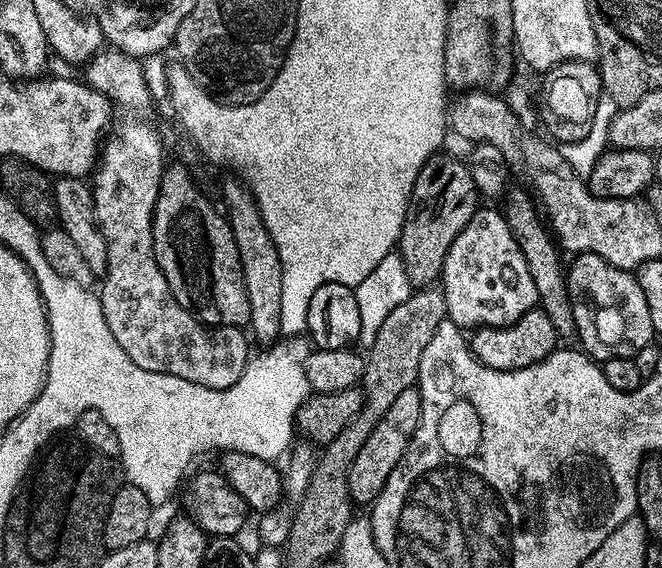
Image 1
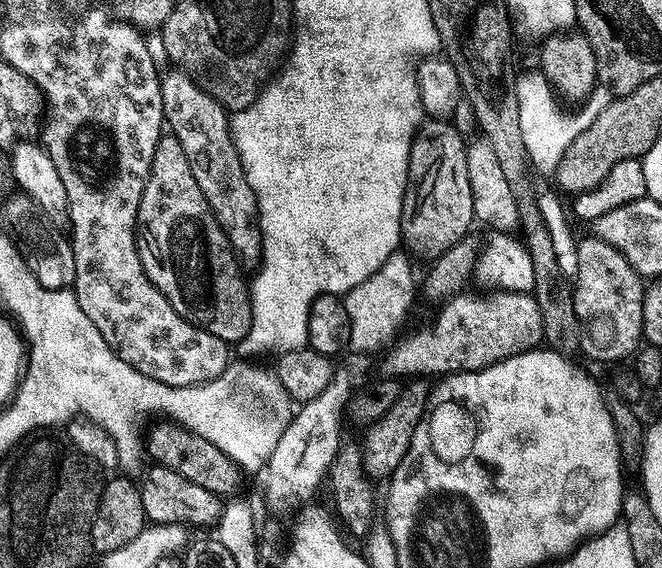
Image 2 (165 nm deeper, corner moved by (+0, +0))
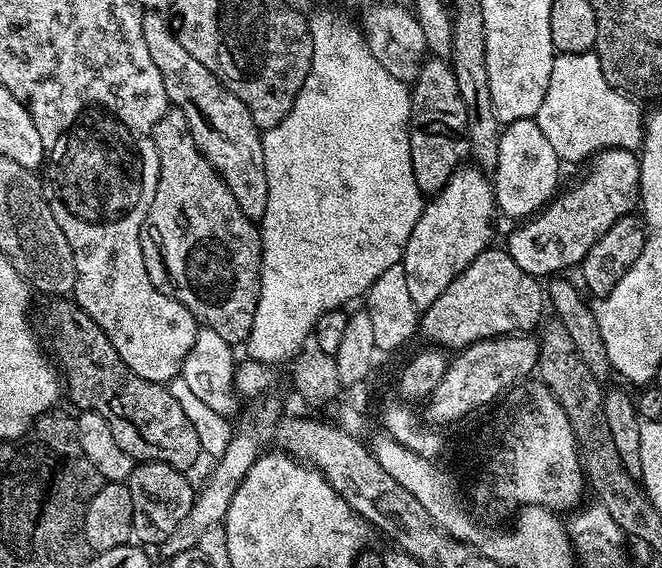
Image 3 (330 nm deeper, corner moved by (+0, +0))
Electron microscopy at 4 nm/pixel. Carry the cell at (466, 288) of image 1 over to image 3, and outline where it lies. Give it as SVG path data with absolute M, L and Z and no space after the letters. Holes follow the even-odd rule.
M605 148L591 157L591 164L592 169L573 188L566 189L564 193L561 191L547 207L525 219L519 225L521 228L509 234L506 251L514 262L518 262L518 266L522 266L522 270L526 270L526 274L548 278L563 273L563 268L575 269L586 258L590 246L594 246L594 242L598 242L598 238L602 238L602 234L606 234L618 218L629 215L637 207L640 198L640 157L636 152L625 148Z

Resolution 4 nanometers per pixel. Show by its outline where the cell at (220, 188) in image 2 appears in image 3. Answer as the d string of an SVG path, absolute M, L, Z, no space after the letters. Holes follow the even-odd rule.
M152 10L144 13L144 33L146 34L146 46L150 49L150 58L154 58L154 66L158 66L158 74L162 74L162 82L166 86L168 103L173 108L182 110L186 114L186 122L190 122L190 134L194 134L194 142L198 150L214 166L216 173L226 182L230 194L242 206L242 214L253 222L258 222L266 214L266 202L268 201L268 187L266 186L266 162L264 161L264 138L262 130L254 122L247 106L220 80L213 72L206 70L194 54L189 54L178 42L178 38L172 33L172 25L169 17Z

